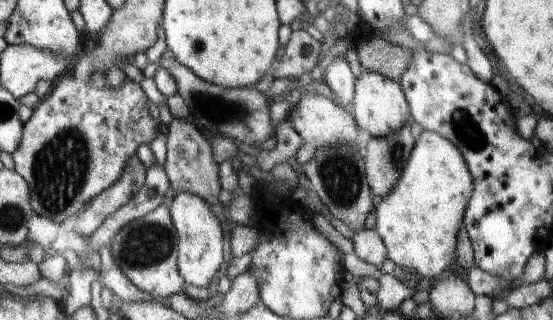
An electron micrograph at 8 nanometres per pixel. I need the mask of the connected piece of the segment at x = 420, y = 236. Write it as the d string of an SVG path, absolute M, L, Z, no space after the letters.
M422 132L398 182L374 208L375 232L386 246L387 259L430 284L453 269L458 230L472 190L472 176L458 148L434 132Z

